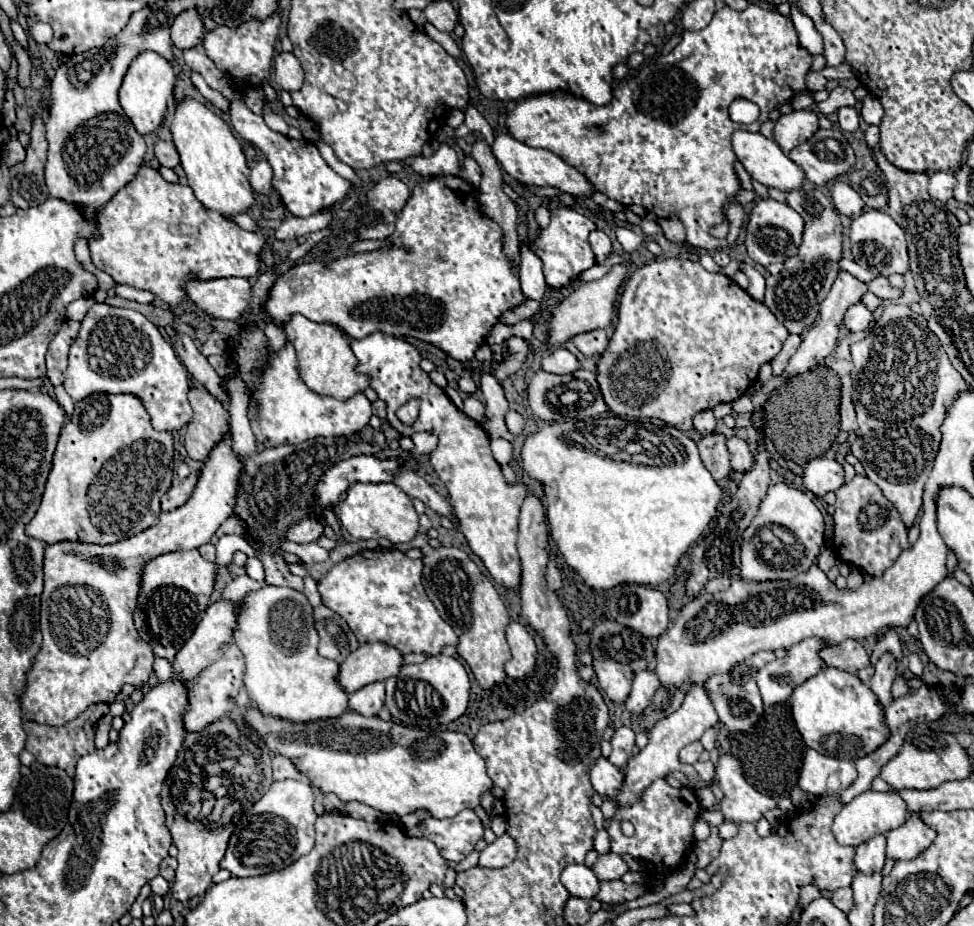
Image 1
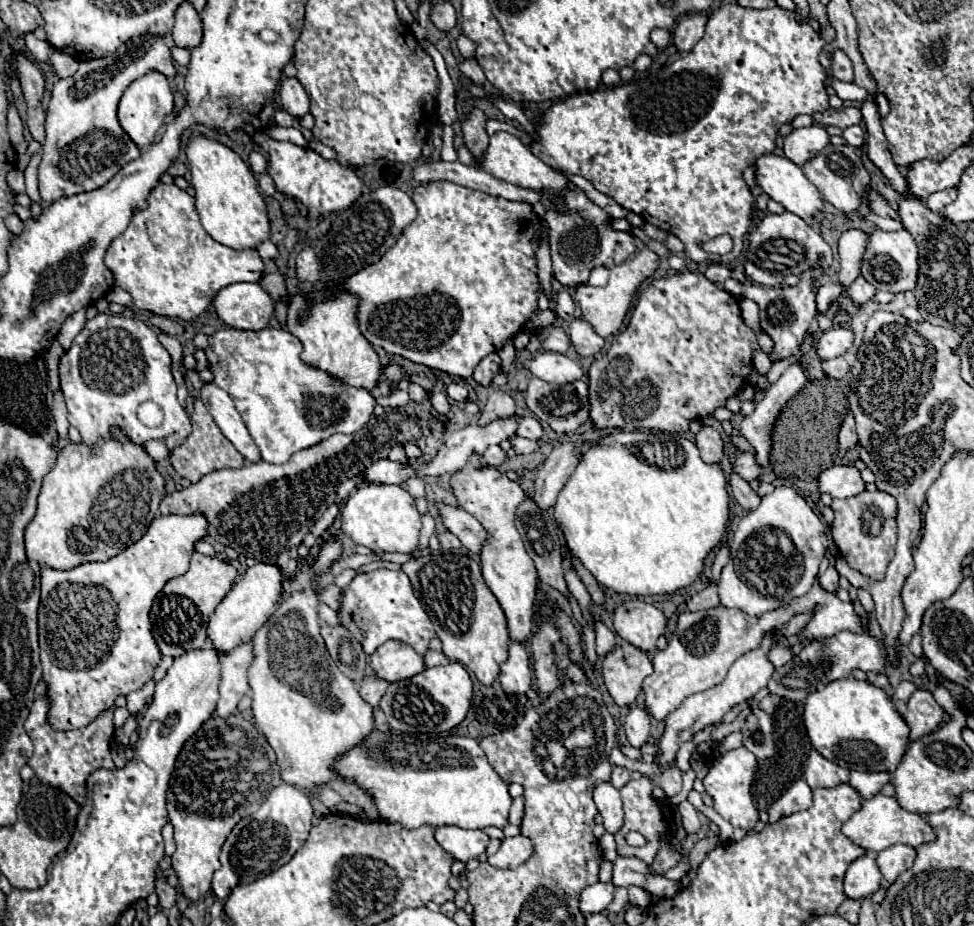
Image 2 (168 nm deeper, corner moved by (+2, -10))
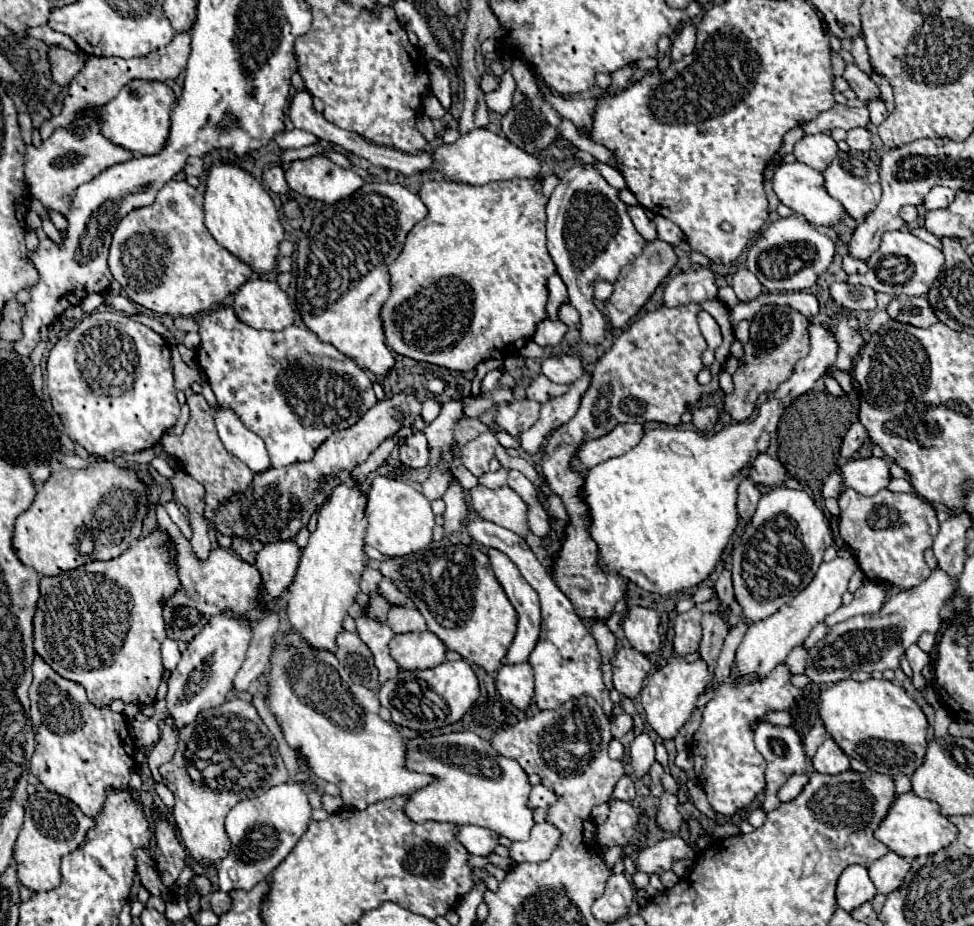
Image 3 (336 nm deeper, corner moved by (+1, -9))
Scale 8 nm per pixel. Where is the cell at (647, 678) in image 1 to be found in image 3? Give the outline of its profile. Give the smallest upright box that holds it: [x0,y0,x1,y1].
[629,731,655,777]

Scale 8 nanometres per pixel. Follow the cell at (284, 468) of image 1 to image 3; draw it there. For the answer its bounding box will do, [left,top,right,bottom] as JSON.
[173,393,421,559]

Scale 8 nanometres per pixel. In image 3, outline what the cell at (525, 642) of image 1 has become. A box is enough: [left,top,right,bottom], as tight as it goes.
[497,663,534,709]

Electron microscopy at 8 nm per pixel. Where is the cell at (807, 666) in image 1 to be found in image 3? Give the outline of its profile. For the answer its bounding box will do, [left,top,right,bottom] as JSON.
[803,569,957,685]

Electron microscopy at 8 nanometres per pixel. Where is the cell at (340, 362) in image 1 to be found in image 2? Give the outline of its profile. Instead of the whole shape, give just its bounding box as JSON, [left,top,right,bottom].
[286,186,418,390]

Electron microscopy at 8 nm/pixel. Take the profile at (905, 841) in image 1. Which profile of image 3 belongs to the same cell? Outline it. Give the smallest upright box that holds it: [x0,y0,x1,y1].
[869,851,909,895]

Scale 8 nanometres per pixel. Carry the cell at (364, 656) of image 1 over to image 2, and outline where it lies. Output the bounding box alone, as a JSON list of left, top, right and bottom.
[370,640,426,682]

